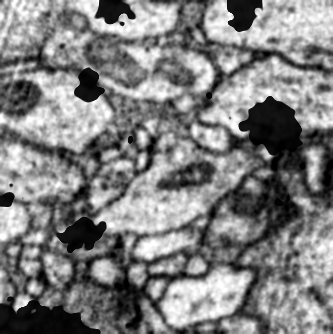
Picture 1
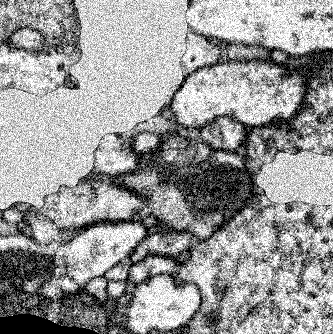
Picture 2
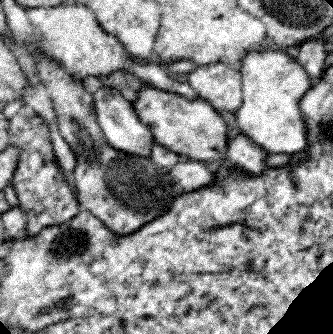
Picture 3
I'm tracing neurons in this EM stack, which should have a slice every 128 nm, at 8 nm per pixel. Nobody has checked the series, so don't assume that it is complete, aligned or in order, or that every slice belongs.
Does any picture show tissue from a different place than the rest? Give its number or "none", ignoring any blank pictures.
none

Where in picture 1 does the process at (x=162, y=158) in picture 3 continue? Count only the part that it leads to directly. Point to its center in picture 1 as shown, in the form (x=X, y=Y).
(x=105, y=187)

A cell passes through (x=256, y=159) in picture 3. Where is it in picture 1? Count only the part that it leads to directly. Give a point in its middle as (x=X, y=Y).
(x=228, y=60)

